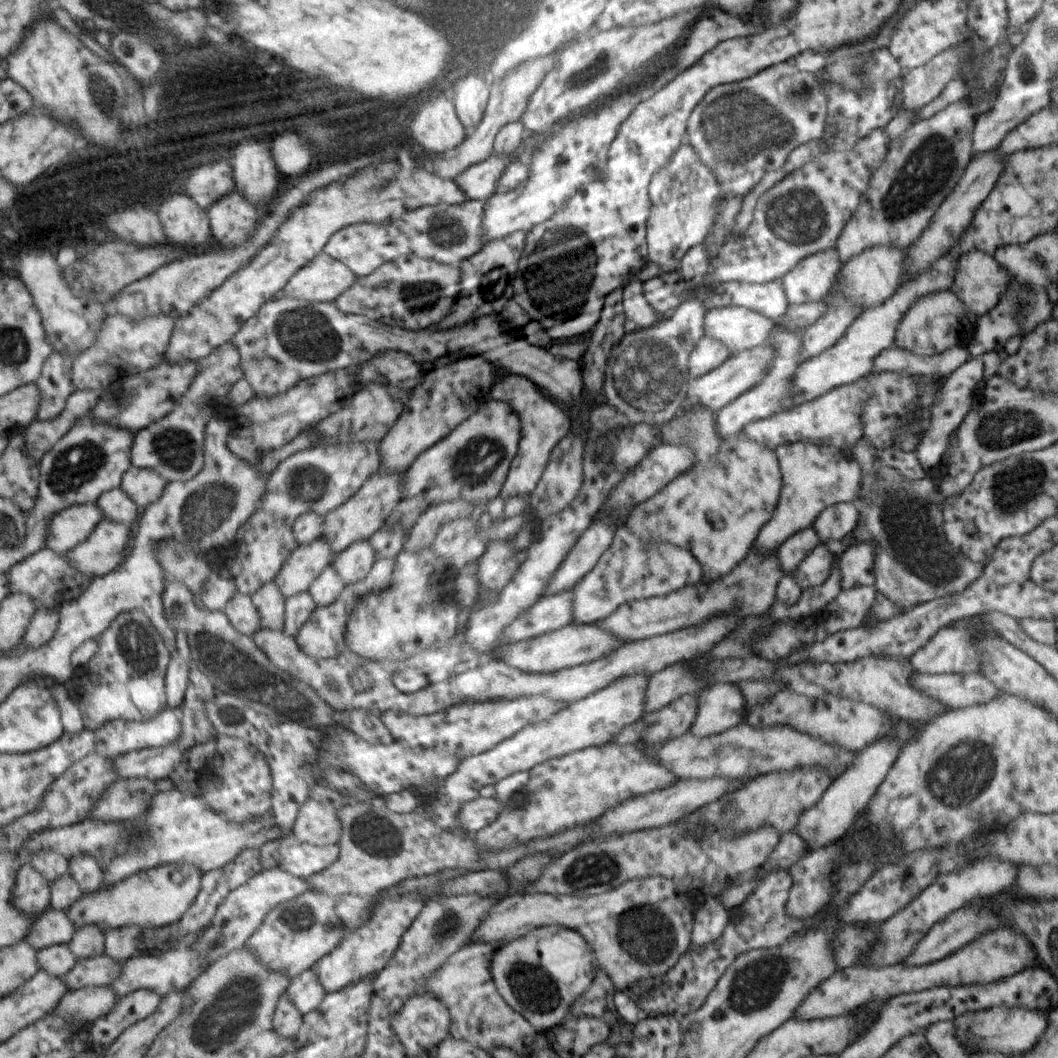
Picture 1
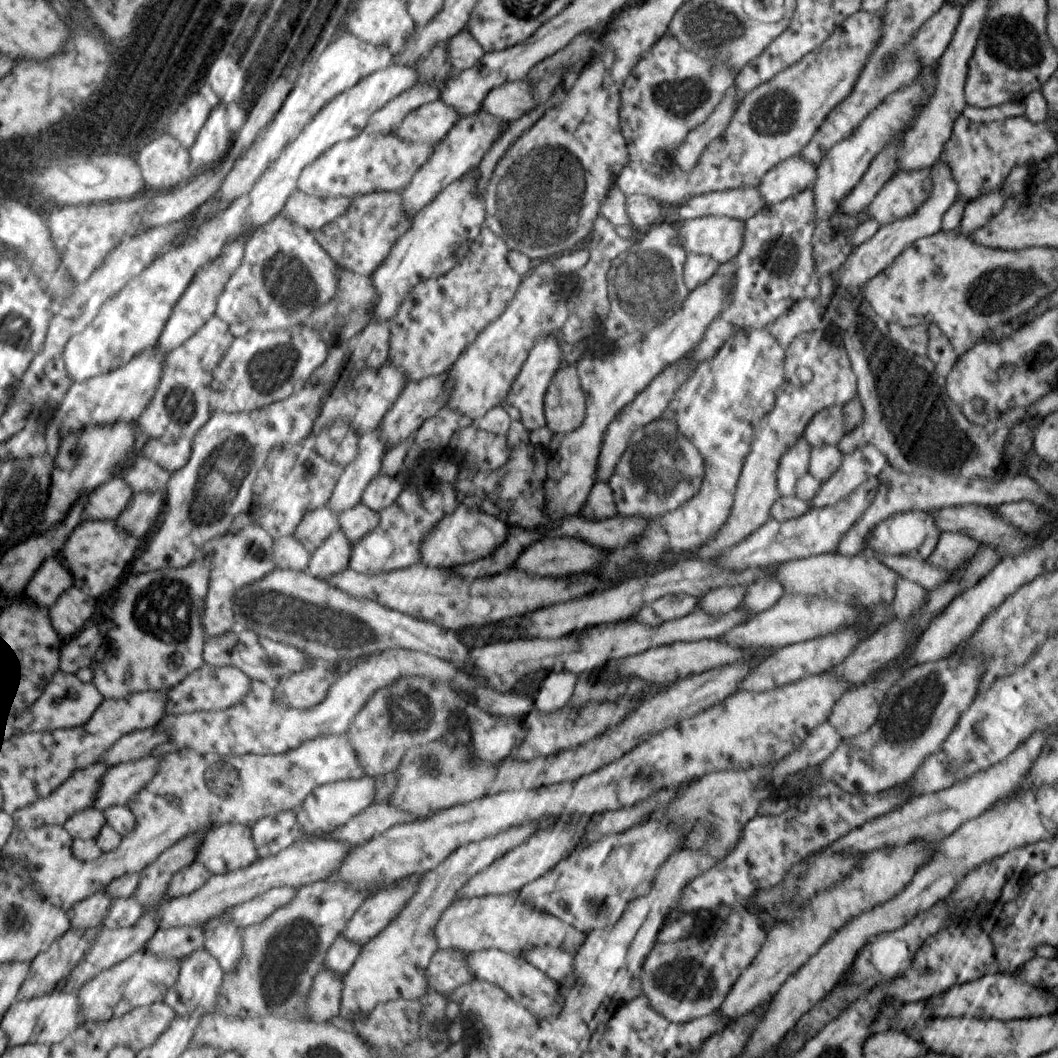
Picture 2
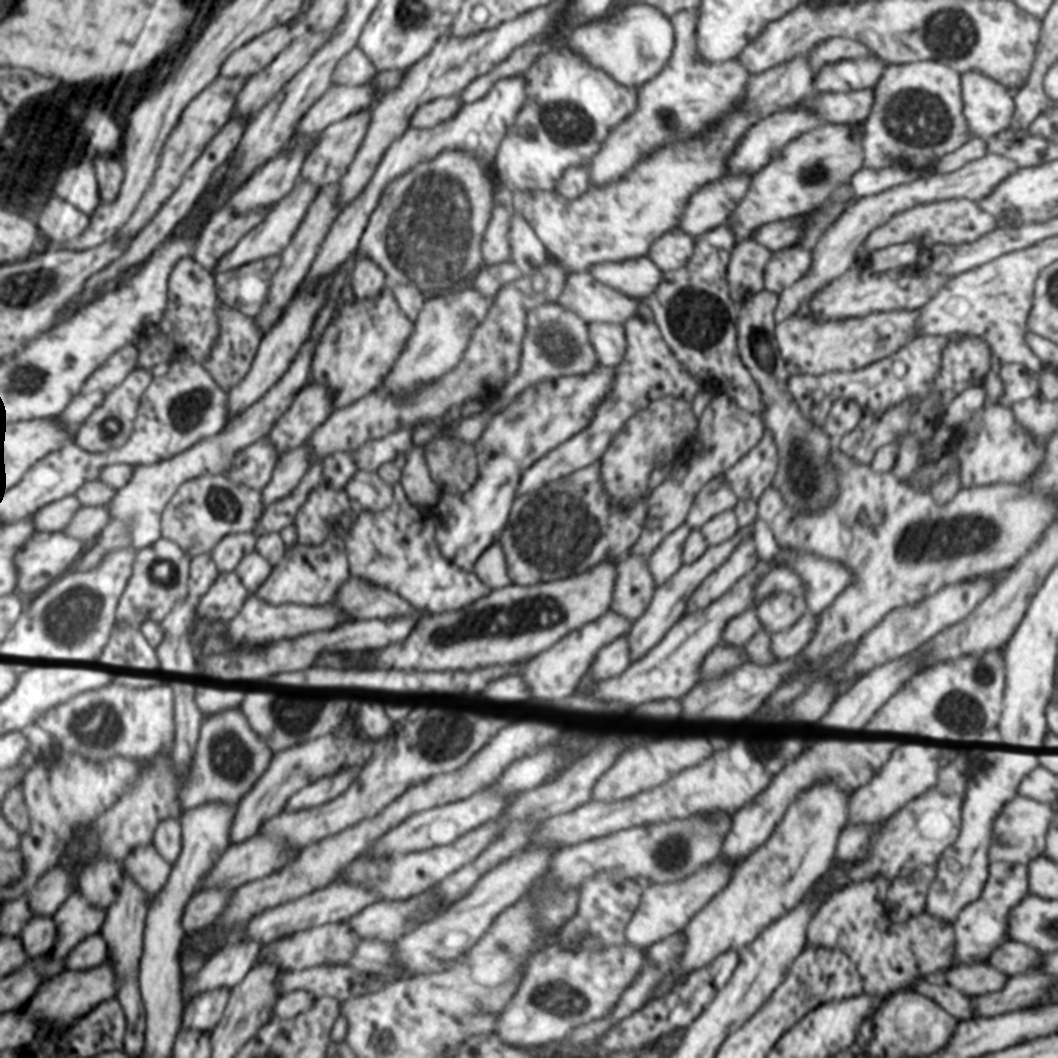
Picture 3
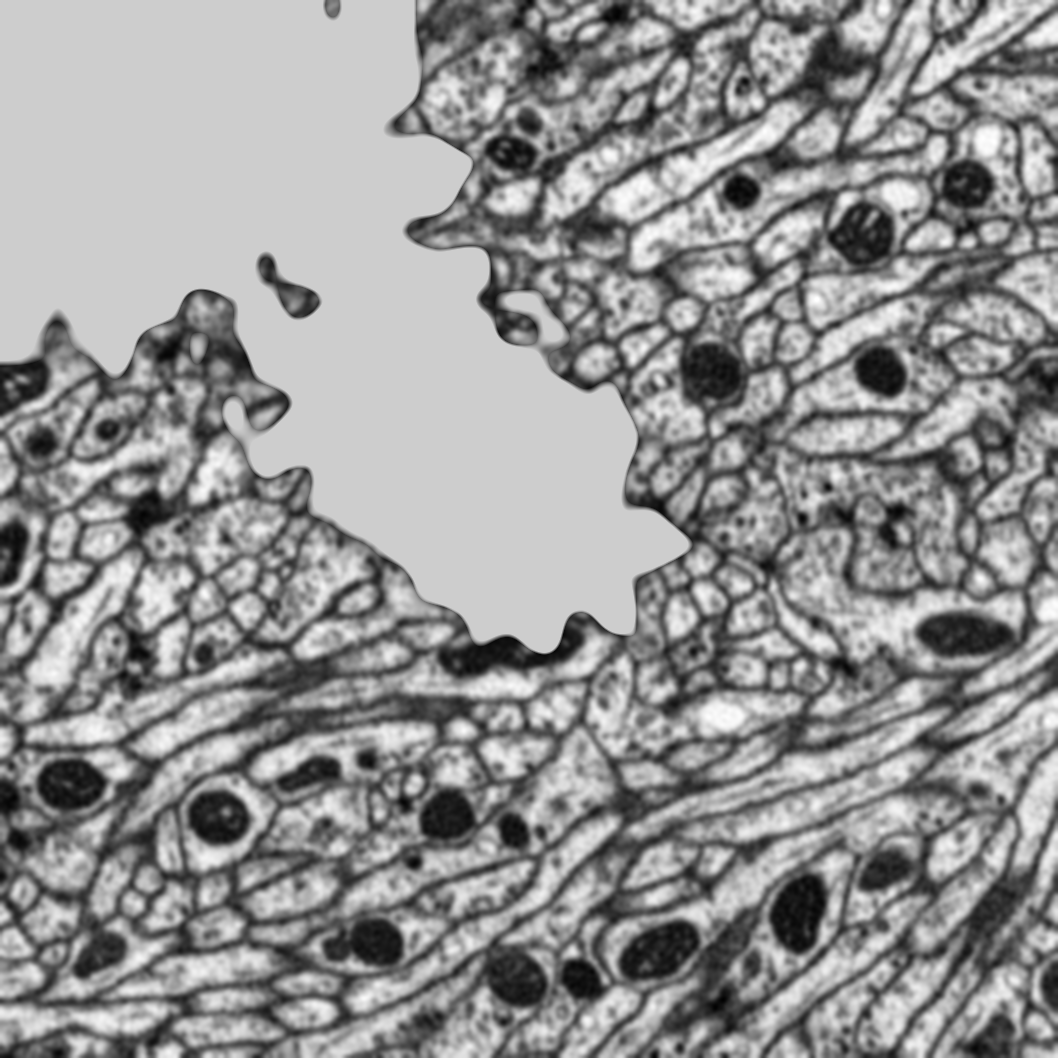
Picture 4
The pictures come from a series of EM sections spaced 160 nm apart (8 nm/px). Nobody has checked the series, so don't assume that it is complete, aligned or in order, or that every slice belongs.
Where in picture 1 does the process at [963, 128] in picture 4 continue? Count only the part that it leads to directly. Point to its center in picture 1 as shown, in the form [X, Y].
[1030, 196]

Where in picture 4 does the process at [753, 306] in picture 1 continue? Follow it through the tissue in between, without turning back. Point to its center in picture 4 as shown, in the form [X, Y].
[633, 349]

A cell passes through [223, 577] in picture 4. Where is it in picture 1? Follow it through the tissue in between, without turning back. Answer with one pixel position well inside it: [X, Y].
[271, 605]

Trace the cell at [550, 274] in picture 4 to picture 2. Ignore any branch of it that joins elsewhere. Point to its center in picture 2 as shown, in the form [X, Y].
[644, 213]

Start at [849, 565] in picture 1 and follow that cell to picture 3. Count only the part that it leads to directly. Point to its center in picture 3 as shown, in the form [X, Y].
[667, 604]

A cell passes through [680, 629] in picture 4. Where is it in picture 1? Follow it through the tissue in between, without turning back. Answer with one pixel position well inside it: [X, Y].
[793, 549]

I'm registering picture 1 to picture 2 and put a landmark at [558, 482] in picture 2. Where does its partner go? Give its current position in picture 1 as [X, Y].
[531, 573]

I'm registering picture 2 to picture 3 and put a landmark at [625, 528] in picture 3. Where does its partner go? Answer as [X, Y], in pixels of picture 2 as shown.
[727, 458]

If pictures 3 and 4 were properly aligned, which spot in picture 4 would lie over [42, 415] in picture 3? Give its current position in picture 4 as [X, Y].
[33, 419]

